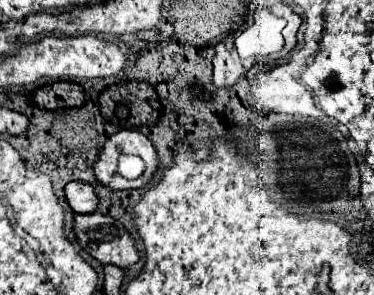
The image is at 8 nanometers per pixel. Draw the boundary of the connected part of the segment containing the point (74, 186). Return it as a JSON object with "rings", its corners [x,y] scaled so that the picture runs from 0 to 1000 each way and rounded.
{"rings":[[[184,617],[168,637],[174,651],[174,678],[184,692],[184,705],[201,725],[238,725],[249,712],[259,712],[259,658],[249,644],[249,631],[227,624],[227,617]]]}

